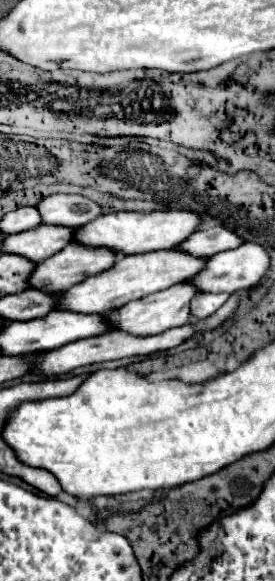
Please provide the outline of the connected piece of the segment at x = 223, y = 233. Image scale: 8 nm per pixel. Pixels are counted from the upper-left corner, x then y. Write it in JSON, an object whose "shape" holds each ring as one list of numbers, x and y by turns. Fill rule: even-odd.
{"shape":[[210,219,206,224,204,231,192,233,176,249,192,257,212,257,220,251,228,251,242,243,242,239,236,239,236,233,228,231,220,221]]}

